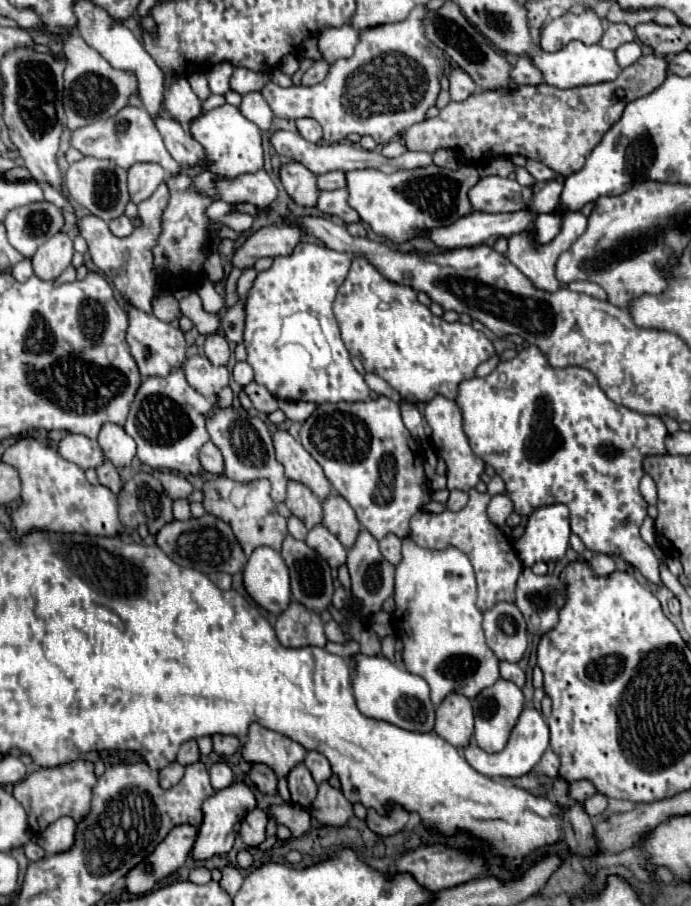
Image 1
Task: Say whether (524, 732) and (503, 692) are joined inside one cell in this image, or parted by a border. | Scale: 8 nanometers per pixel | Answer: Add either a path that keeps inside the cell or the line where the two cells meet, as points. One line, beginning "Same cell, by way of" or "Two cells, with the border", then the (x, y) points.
Two cells, with the border (474, 742), (486, 752), (501, 752), (506, 747), (511, 731), (517, 724), (522, 710), (526, 707)

